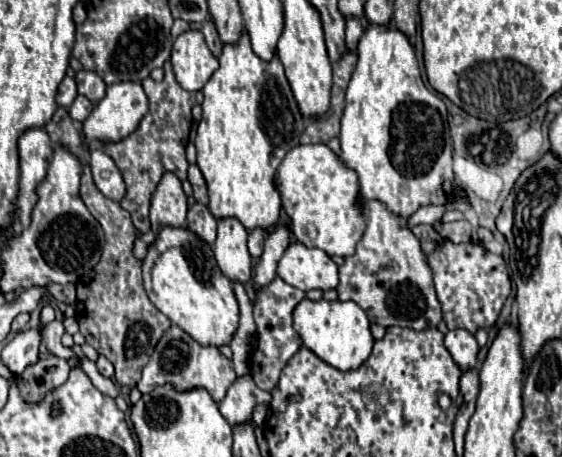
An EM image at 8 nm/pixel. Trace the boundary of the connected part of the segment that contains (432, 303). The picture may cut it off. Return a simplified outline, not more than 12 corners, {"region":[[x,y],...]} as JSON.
{"region":[[382,203],[340,265],[338,301],[372,323],[436,327],[420,241]]}

